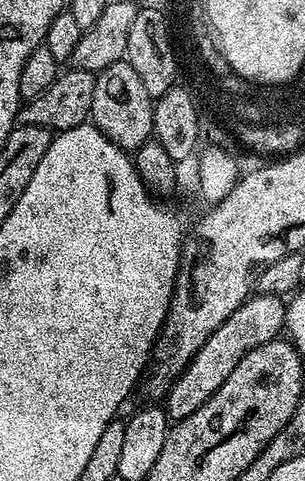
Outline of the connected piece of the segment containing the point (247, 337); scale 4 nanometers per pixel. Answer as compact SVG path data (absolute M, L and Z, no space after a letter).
M275 293L252 295L247 301L243 301L238 311L234 311L234 315L230 315L230 319L226 319L226 323L222 323L222 327L218 327L218 331L214 331L214 335L210 335L206 343L202 343L198 355L192 357L182 375L173 381L166 398L166 412L169 418L178 422L193 414L218 391L244 355L260 344L268 344L279 338L286 329L285 308L285 302Z

